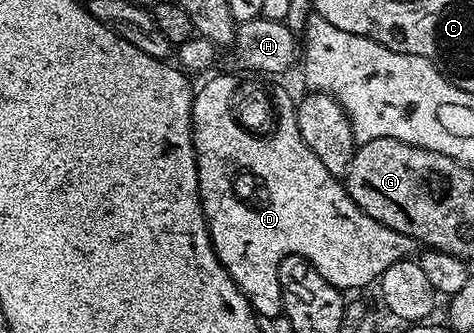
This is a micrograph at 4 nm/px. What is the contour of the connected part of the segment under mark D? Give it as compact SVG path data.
M218 74L215 78L208 79L202 87L199 85L194 96L194 106L190 110L190 129L194 131L194 155L198 165L198 195L202 201L202 214L206 217L206 226L210 230L210 243L213 244L216 256L225 266L228 276L232 276L236 288L240 288L240 292L246 297L248 304L258 317L276 317L282 314L282 293L278 287L278 266L290 254L307 258L318 269L320 276L324 276L324 280L328 280L328 284L337 286L343 292L349 292L349 290L356 289L357 286L368 285L373 278L374 281L381 279L385 270L392 268L392 264L413 259L419 253L420 243L415 238L397 234L392 228L369 218L359 206L355 206L345 185L335 175L330 174L328 168L324 168L324 164L320 164L316 152L312 152L312 148L308 148L308 144L304 144L304 136L300 136L296 102L295 99L290 99L290 94L284 87L278 86L272 90L273 113L276 115L276 121L269 132L261 134L246 130L234 117L232 99L239 86L239 80L237 81L230 74Z

